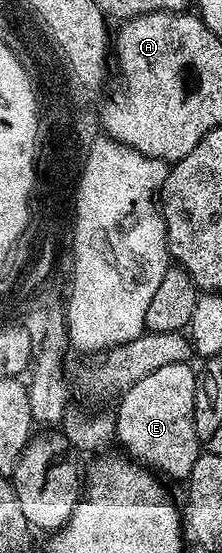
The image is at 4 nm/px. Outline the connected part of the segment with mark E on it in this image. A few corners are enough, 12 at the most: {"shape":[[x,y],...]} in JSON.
{"shape":[[183,361],[120,394],[115,437],[150,471],[188,478],[203,452],[199,377]]}

